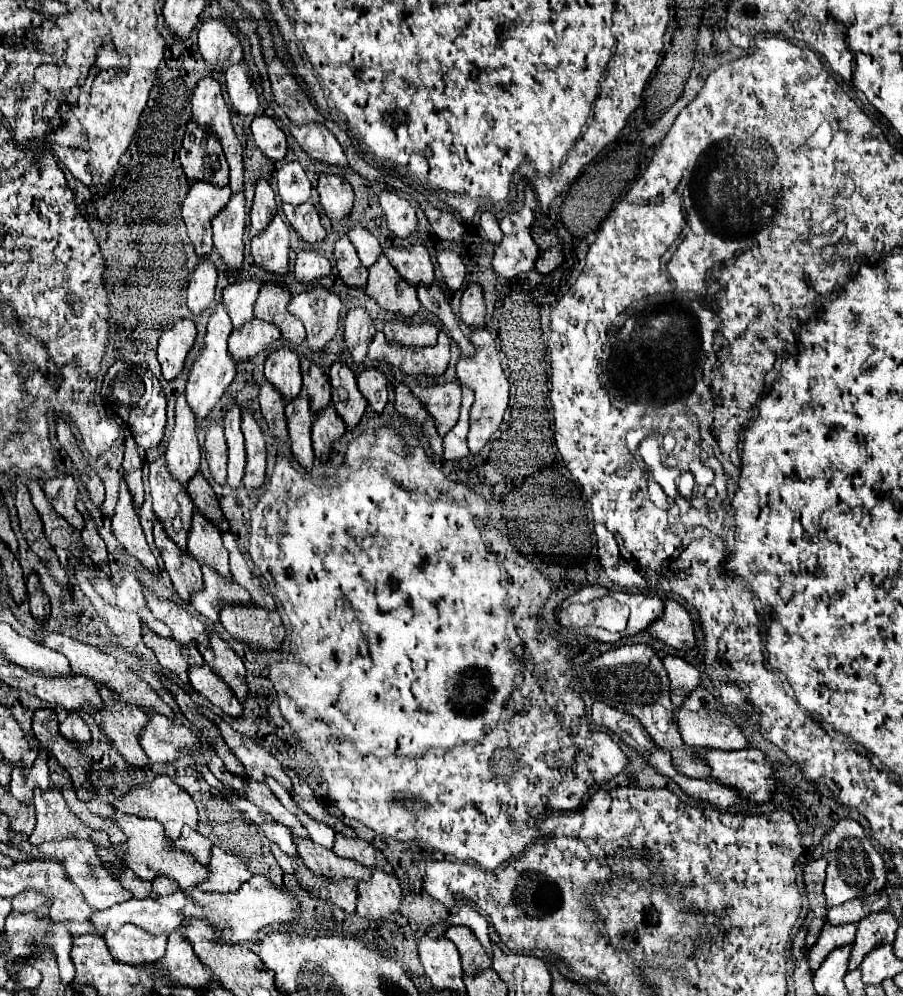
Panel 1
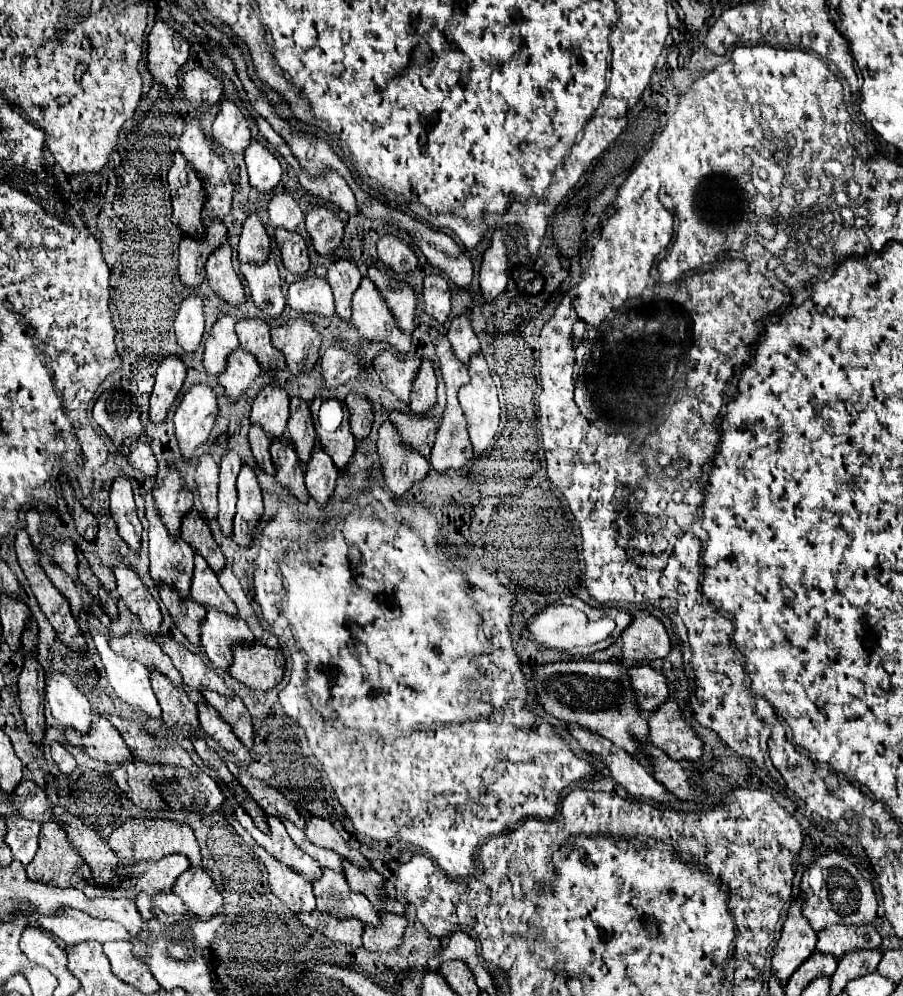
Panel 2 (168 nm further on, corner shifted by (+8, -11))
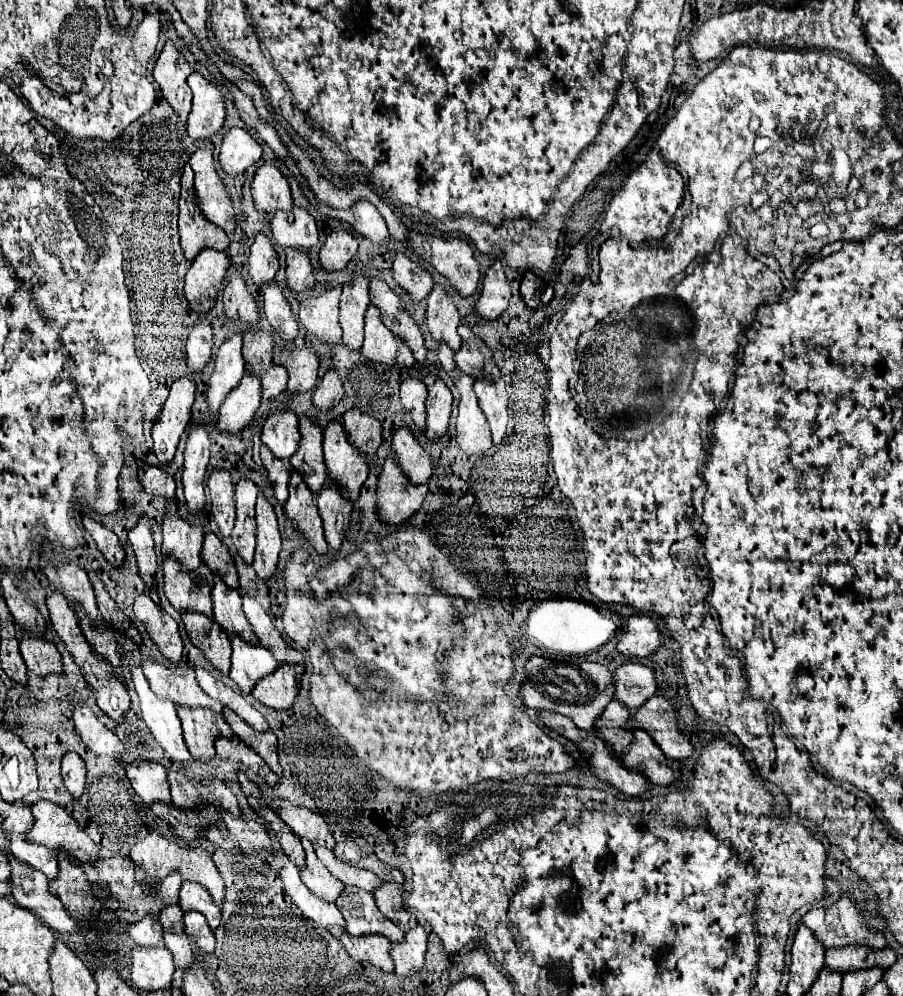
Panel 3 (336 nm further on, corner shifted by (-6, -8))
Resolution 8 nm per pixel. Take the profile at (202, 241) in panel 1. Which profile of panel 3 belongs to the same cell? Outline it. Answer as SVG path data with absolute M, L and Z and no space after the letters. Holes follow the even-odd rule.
M203 249L195 257L185 275L185 289L183 289L195 313L199 315L207 313L215 305L227 267L229 267L227 253L215 249Z

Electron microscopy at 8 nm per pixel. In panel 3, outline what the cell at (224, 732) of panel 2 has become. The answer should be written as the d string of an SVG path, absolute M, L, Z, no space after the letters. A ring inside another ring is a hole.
M237 737L233 739L217 739L215 743L217 755L221 759L231 759L235 763L245 765L247 769L255 771L259 777L267 779L269 777L269 785L277 783L277 777L269 771L269 767L263 763L263 759L259 759L259 755L255 755L255 751L251 751L243 741L239 741Z

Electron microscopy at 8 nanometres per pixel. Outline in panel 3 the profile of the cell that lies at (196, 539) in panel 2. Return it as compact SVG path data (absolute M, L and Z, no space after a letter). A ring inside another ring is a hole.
M211 531L205 533L201 559L215 575L219 575L225 581L227 587L231 587L231 589L239 587L239 579L237 579L237 569L235 569L233 557L229 555L229 549L221 543L221 539Z

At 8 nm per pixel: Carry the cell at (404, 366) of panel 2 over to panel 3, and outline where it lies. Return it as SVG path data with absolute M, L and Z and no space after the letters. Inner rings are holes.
M415 375L415 377L405 377L401 383L399 391L401 405L405 407L407 413L411 413L415 427L419 433L425 431L425 399L427 399L427 387L425 383Z

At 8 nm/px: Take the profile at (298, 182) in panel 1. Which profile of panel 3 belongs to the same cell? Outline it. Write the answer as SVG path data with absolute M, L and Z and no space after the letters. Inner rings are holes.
M295 207L293 209L295 221L289 223L283 211L277 211L271 219L271 235L273 241L279 243L281 247L291 247L291 249L303 249L309 251L319 243L319 229L315 219L305 211Z

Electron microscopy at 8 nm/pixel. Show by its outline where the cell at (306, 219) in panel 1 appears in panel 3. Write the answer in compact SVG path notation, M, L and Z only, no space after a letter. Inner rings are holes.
M289 249L287 255L287 267L285 267L285 283L291 289L293 295L299 295L303 291L309 291L315 287L313 279L313 267L309 263L309 255L305 251Z

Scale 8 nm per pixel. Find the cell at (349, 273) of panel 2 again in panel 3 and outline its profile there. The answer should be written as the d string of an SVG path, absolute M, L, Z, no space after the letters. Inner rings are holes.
M359 277L341 293L339 325L343 329L343 345L347 349L361 349L363 343L363 317L369 307L369 279Z

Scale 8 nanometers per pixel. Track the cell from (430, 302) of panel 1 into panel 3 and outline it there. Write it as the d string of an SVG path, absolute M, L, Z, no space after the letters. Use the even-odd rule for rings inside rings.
M447 345L439 347L439 361L443 365L443 371L451 377L455 387L459 389L461 401L459 401L459 415L455 423L455 439L459 447L469 453L485 453L491 447L491 431L489 423L477 403L473 383L475 379L471 375L463 375L459 367L453 361L453 351Z

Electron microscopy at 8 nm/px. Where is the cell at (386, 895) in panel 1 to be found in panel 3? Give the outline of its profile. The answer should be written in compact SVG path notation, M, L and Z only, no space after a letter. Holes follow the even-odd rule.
M421 925L407 931L403 943L395 943L391 949L391 957L395 961L395 973L401 979L407 979L423 969L427 951L427 933Z

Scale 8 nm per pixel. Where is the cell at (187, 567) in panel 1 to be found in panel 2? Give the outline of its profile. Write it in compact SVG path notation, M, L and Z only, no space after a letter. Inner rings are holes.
M157 586L161 602L167 606L175 626L193 642L199 646L199 624L205 618L205 608L201 608L199 602L193 602L191 598L181 598L171 586Z

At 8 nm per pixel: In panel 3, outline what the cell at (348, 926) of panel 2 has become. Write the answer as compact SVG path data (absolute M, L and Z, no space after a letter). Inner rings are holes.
M331 929L333 937L339 939L339 943L345 947L345 951L359 963L369 963L385 973L393 973L391 963L391 941L383 935L365 935L365 937L351 937L341 929Z

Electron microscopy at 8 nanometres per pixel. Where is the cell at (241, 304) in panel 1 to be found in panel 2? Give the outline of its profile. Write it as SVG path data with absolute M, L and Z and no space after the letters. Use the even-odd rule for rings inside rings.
M231 314L221 316L209 330L209 336L205 340L205 354L203 354L203 366L209 374L217 376L225 370L227 356L239 348L239 338L235 334L235 322L237 318Z

